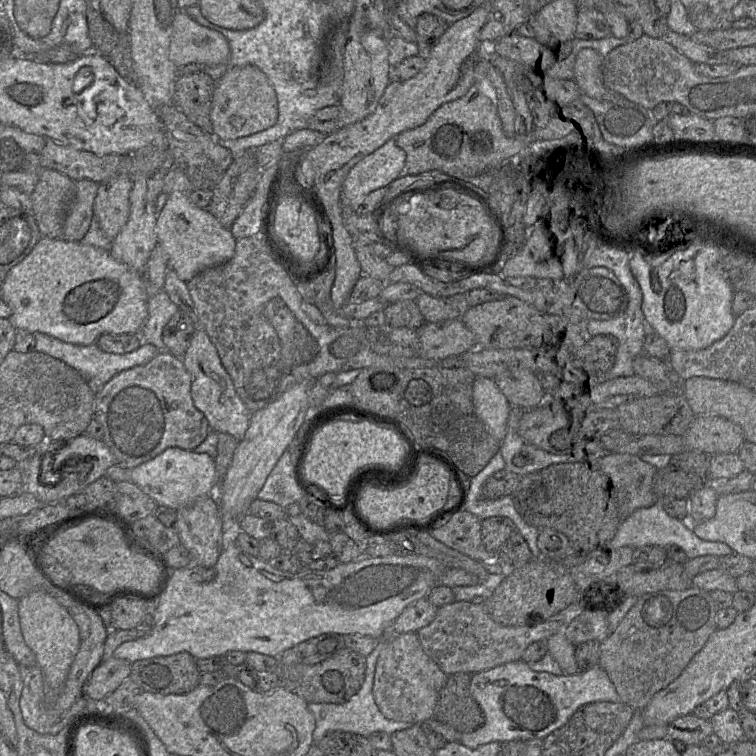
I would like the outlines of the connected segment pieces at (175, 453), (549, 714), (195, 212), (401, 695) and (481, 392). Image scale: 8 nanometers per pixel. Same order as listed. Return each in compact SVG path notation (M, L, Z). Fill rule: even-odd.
M169 447L153 459L132 469L114 464L107 469L105 476L114 482L130 481L149 495L157 505L175 510L192 504L201 496L216 494L219 487L219 474L214 459L206 453L196 453L179 447Z
M523 660L510 662L491 670L472 674L470 692L486 715L485 725L477 731L462 734L460 743L468 748L477 748L491 742L504 743L512 740L544 739L561 728L581 707L594 702L620 702L615 686L607 673L599 666L574 675L556 676L530 669Z
M173 192L162 212L158 215L156 224L158 243L160 243L169 258L169 269L173 269L177 276L188 283L201 271L215 267L229 261L236 247L236 239L230 229L226 229L207 209L197 207L189 198L189 193Z
M417 633L397 634L378 656L373 683L374 701L389 720L421 724L434 717L447 677L424 652Z
M476 376L472 400L478 418L486 430L498 441L507 434L507 420L511 405L492 378Z

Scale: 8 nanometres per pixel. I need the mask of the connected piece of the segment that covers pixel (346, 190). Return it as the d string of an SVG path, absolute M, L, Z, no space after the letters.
M395 138L389 139L384 145L351 168L342 185L343 205L349 208L351 212L356 210L370 192L388 186L397 179L405 163L405 151L397 146Z

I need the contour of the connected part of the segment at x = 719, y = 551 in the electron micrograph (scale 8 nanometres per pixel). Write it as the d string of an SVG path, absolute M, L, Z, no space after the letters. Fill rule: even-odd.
M657 498L651 506L636 509L630 516L621 521L615 536L604 548L617 549L624 546L637 548L647 545L665 547L670 544L680 546L688 559L706 555L722 557L733 553L733 550L726 543L699 538L693 532L692 525L688 520L672 517L663 509L660 498Z

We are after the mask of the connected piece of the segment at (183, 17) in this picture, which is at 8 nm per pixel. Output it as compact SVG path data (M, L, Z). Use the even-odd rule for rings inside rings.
M180 10L174 21L169 58L177 66L197 63L204 66L228 64L230 46L218 31L200 25Z

